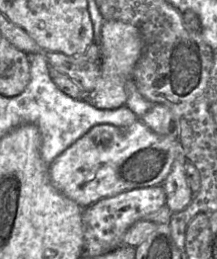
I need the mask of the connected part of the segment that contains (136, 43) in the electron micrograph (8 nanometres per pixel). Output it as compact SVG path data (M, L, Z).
M107 20L101 29L100 65L101 77L91 95L87 98L99 109L117 109L126 105L126 84L133 79L134 67L142 53L142 36L139 29L129 23L117 20Z

